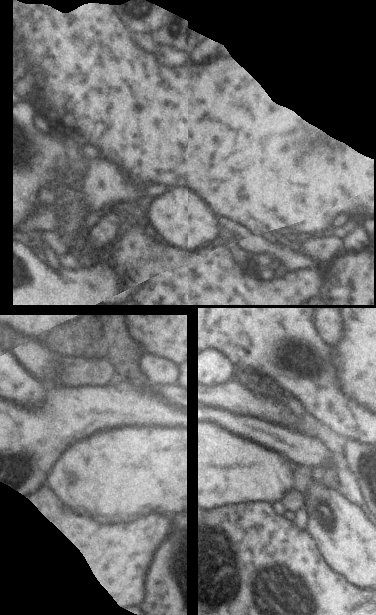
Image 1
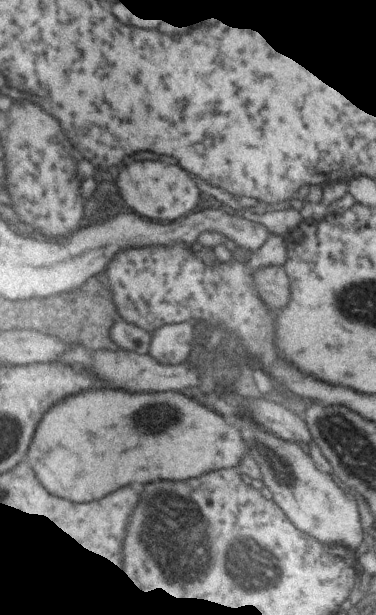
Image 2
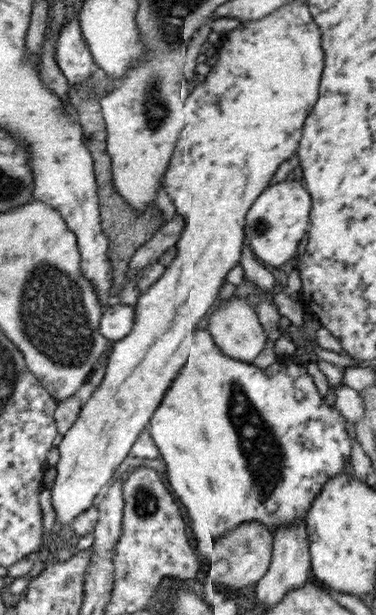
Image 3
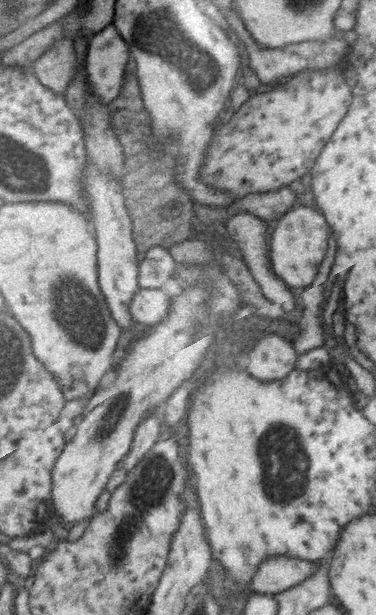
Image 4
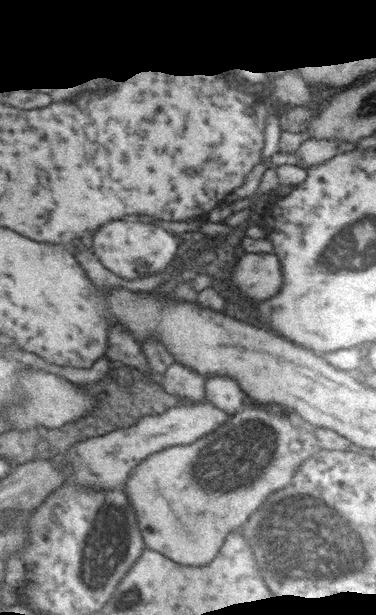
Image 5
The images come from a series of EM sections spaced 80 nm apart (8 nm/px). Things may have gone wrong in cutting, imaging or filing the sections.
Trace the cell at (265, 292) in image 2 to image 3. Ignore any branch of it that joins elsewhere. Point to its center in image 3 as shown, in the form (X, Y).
(234, 327)

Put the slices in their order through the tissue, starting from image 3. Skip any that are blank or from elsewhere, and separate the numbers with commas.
3, 5, 4, 2, 1

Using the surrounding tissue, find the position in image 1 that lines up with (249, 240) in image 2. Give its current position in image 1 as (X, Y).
(283, 267)

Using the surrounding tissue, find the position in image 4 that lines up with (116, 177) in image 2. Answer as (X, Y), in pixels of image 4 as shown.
(302, 204)

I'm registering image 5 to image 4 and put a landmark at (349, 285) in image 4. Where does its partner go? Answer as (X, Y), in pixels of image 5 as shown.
(181, 211)

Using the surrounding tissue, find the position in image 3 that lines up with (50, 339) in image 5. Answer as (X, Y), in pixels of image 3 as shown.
(199, 130)

